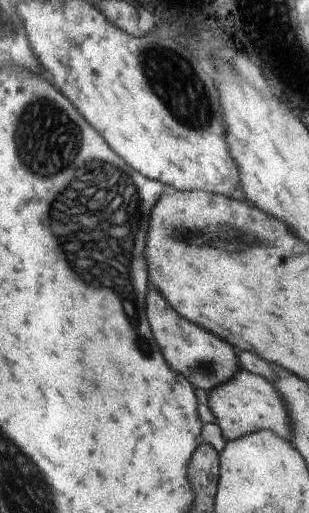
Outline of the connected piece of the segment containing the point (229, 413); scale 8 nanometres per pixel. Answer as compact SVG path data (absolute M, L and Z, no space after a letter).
M240 368L224 385L208 393L207 406L214 414L215 423L220 426L225 440L238 439L260 429L272 430L282 439L291 441L291 422L285 406L272 383L264 377Z

